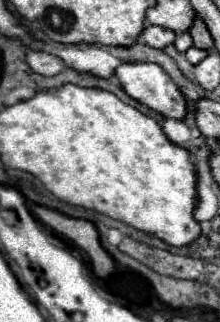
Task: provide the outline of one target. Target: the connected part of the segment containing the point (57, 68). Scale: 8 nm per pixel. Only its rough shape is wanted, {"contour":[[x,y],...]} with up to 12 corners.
{"contour":[[28,51],[32,71],[46,77],[66,67],[62,59],[44,51]]}

